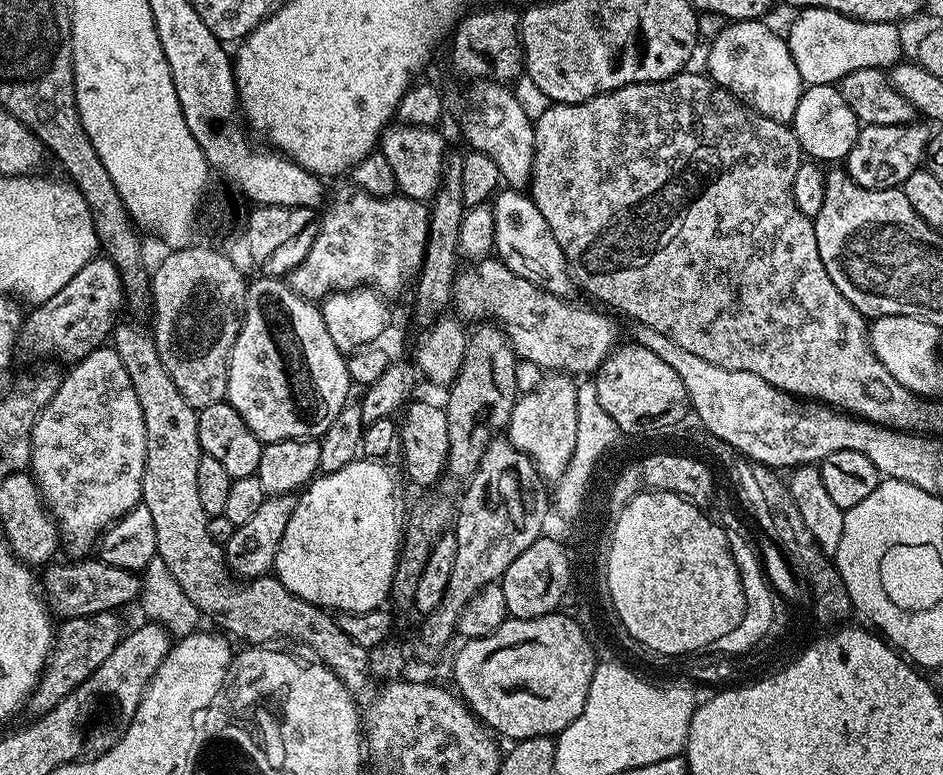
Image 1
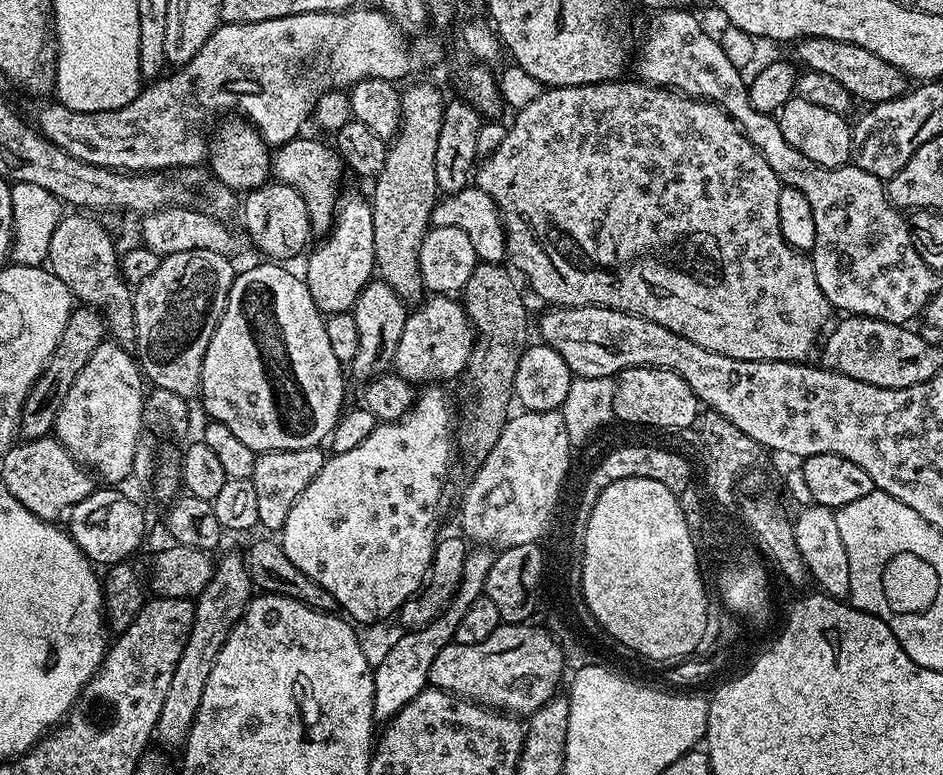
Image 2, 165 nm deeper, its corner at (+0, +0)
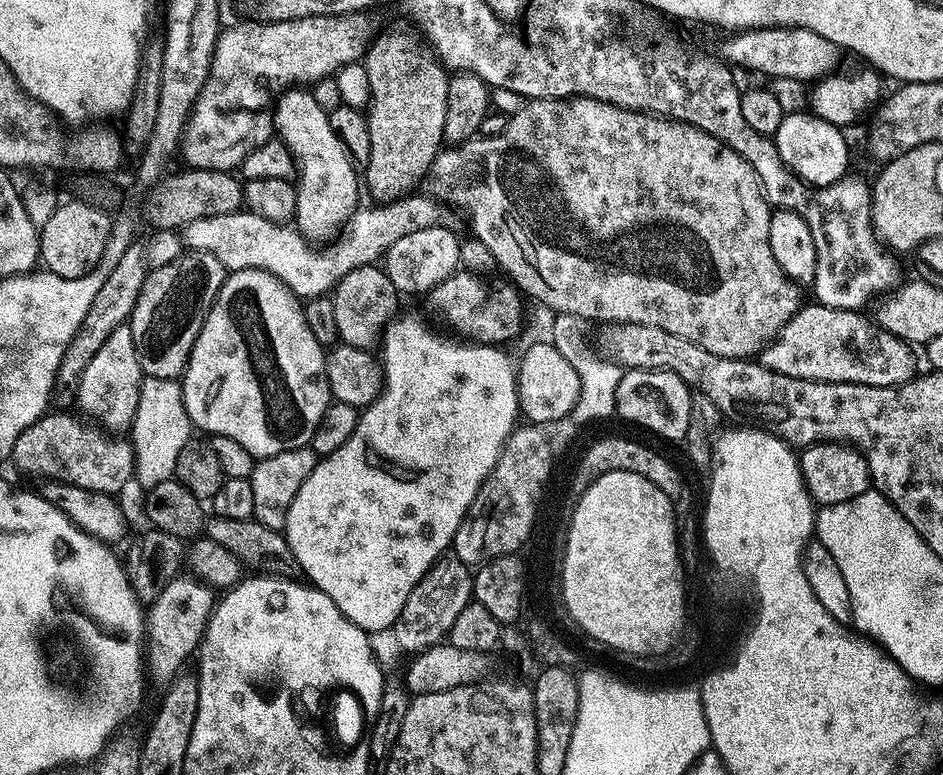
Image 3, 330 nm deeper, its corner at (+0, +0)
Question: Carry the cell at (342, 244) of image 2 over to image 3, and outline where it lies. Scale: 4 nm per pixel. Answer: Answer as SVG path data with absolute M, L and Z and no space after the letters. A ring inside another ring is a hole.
M287 89L274 110L275 135L288 148L294 165L296 185L295 227L310 242L333 237L356 213L362 192L362 180L354 170L338 136L330 130L329 113L318 106L311 91ZM360 200L360 201L359 201Z

